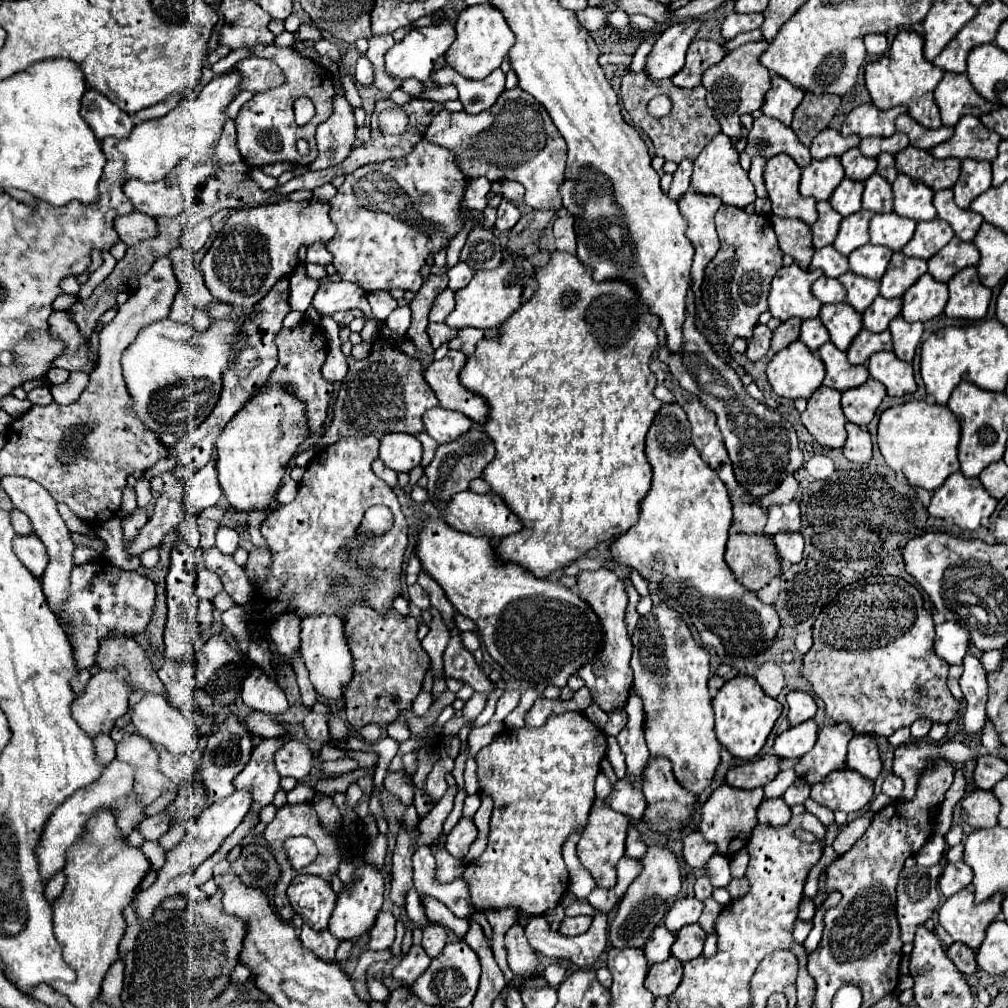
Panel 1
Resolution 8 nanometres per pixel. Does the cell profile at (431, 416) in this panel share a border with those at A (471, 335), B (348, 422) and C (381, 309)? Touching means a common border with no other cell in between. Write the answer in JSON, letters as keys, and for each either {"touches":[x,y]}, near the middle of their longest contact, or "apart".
{"A":"apart","B":{"touches":[424,413]},"C":"apart"}

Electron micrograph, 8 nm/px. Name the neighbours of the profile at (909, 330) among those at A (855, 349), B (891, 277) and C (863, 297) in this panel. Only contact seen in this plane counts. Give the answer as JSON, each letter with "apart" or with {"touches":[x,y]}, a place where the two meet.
{"A":{"touches":[891,338]},"B":"apart","C":"apart"}

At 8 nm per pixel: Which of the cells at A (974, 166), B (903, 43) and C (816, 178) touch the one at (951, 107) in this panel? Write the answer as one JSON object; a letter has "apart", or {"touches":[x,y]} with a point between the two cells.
{"A":"apart","B":{"touches":[934,99]},"C":"apart"}

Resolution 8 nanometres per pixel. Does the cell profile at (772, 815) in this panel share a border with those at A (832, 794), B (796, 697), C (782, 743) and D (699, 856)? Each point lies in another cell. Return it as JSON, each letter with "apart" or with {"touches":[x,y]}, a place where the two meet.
{"A":"apart","B":"apart","C":"apart","D":"apart"}

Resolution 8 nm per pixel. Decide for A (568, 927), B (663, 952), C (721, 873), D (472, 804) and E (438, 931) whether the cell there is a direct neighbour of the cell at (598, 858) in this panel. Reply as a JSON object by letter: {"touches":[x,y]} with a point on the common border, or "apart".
{"A":"apart","B":"apart","C":"apart","D":"apart","E":"apart"}

